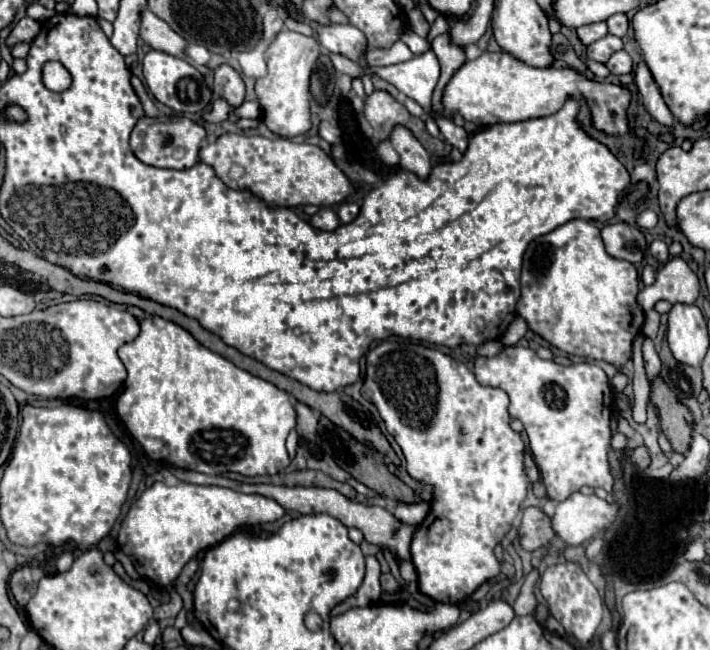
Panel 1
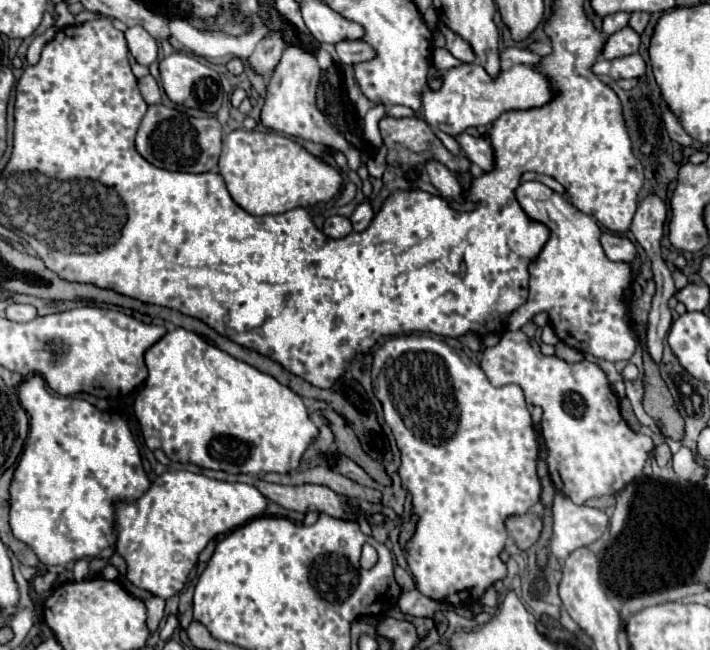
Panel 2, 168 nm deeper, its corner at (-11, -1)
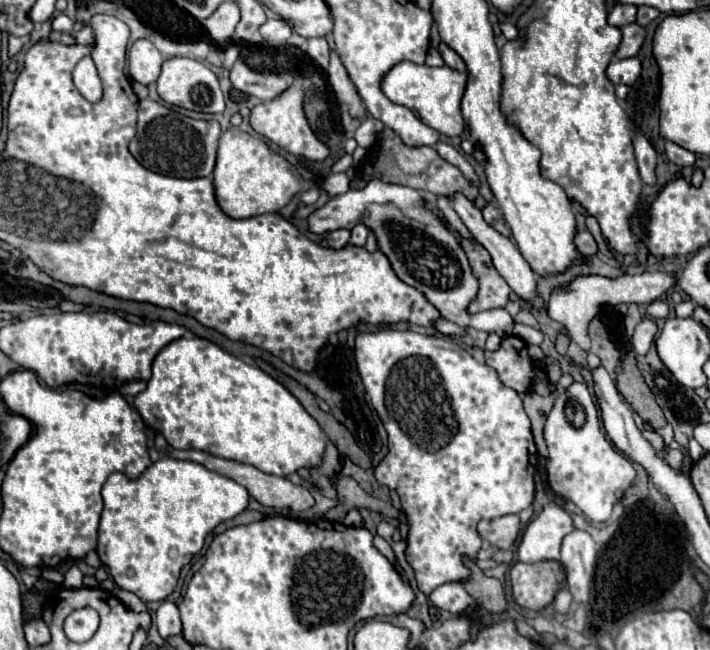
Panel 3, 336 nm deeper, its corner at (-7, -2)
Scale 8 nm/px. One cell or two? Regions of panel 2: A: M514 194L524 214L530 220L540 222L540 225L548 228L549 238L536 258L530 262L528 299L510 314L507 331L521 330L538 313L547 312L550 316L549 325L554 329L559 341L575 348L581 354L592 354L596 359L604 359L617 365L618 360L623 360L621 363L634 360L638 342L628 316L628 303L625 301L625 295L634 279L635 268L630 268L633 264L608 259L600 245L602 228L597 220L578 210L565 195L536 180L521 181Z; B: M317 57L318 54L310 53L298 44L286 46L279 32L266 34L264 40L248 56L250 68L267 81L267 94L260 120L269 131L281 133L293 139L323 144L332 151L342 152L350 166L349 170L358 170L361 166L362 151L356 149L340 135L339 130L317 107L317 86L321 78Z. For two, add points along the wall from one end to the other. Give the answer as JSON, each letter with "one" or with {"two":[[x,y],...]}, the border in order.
{"A":"one","B":{"two":[[286,46],[277,64],[269,81]]}}

